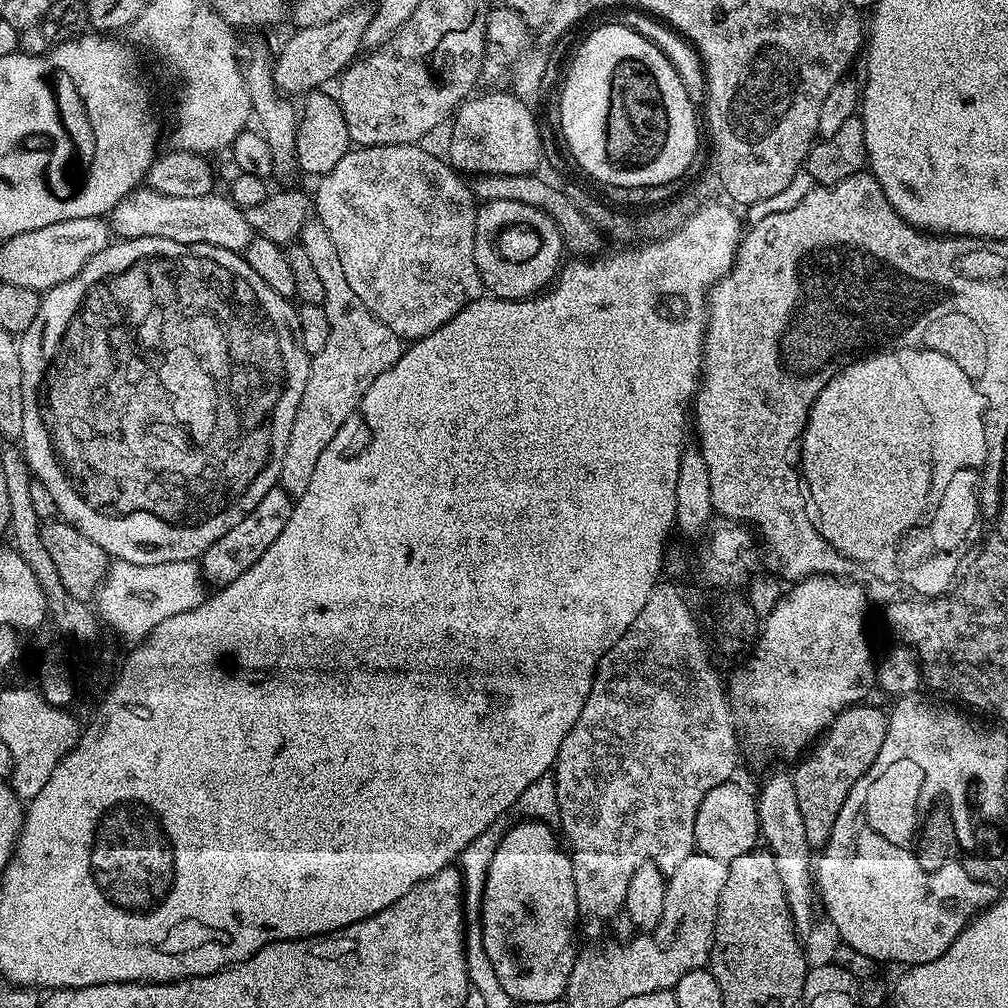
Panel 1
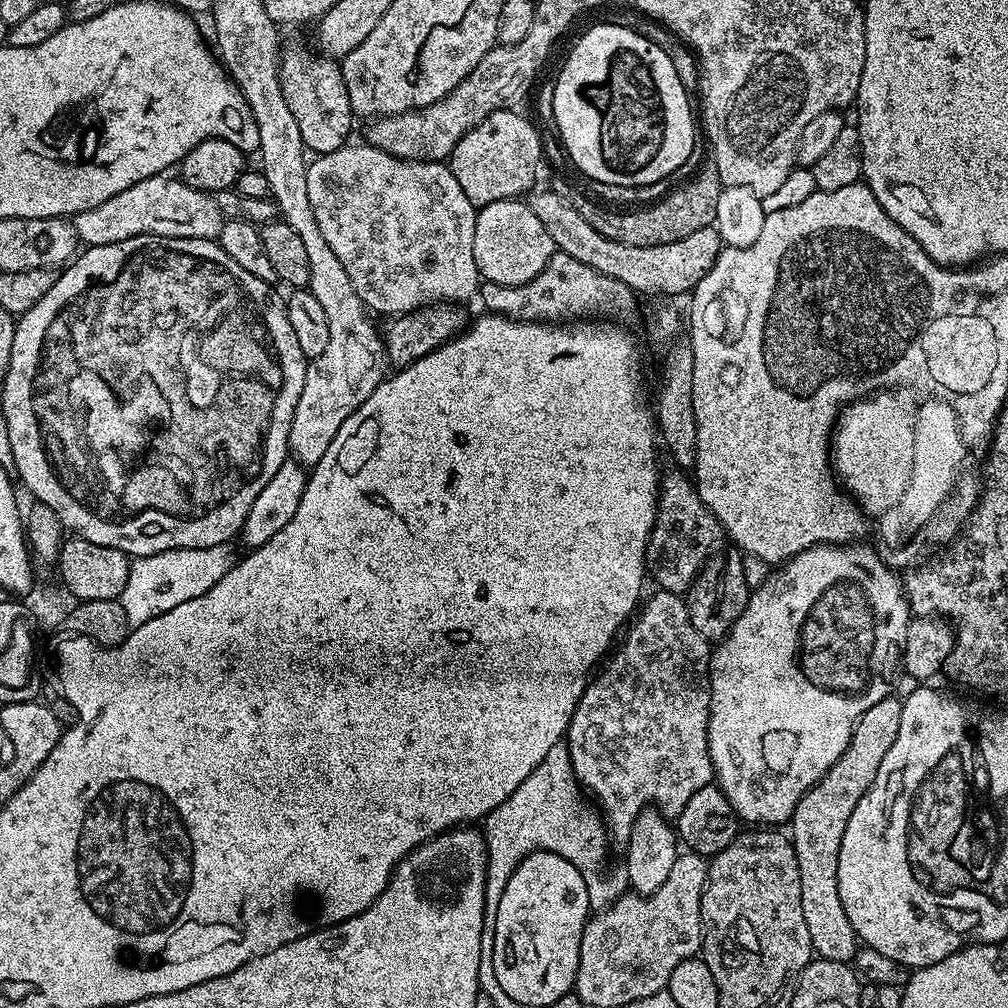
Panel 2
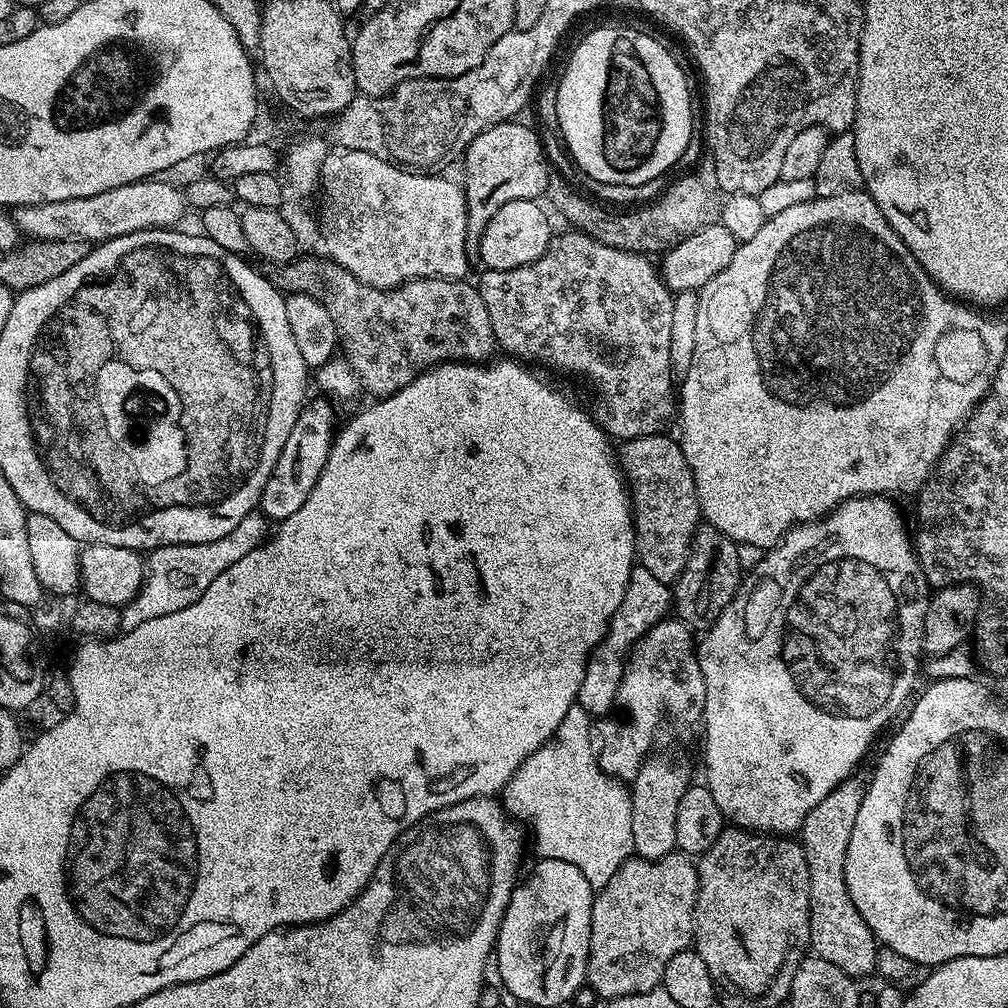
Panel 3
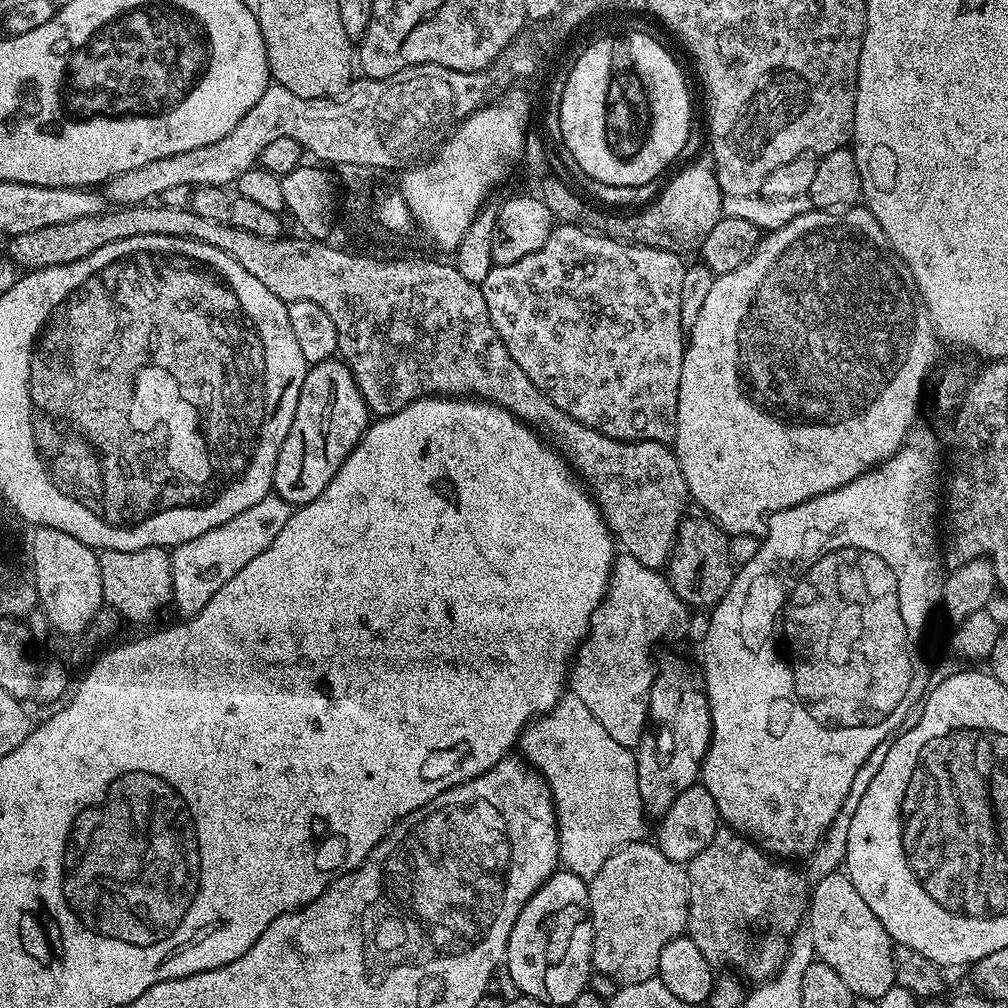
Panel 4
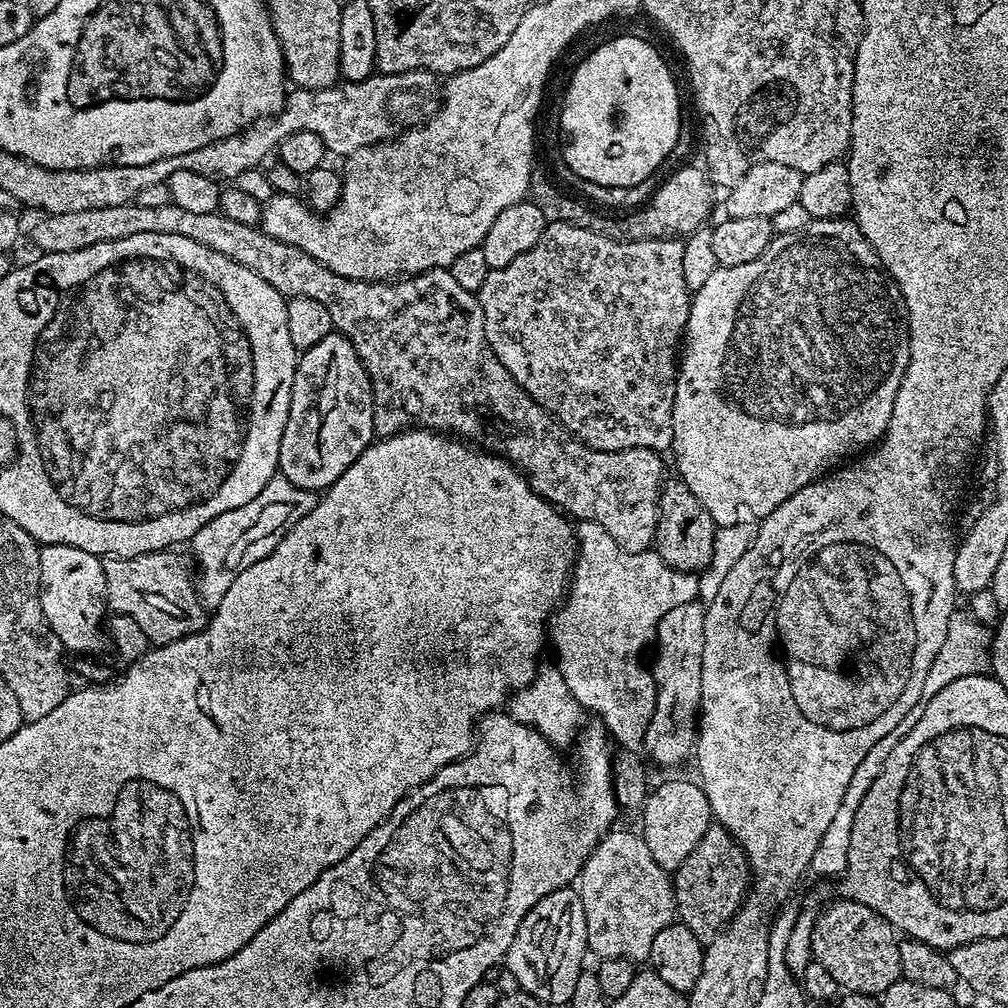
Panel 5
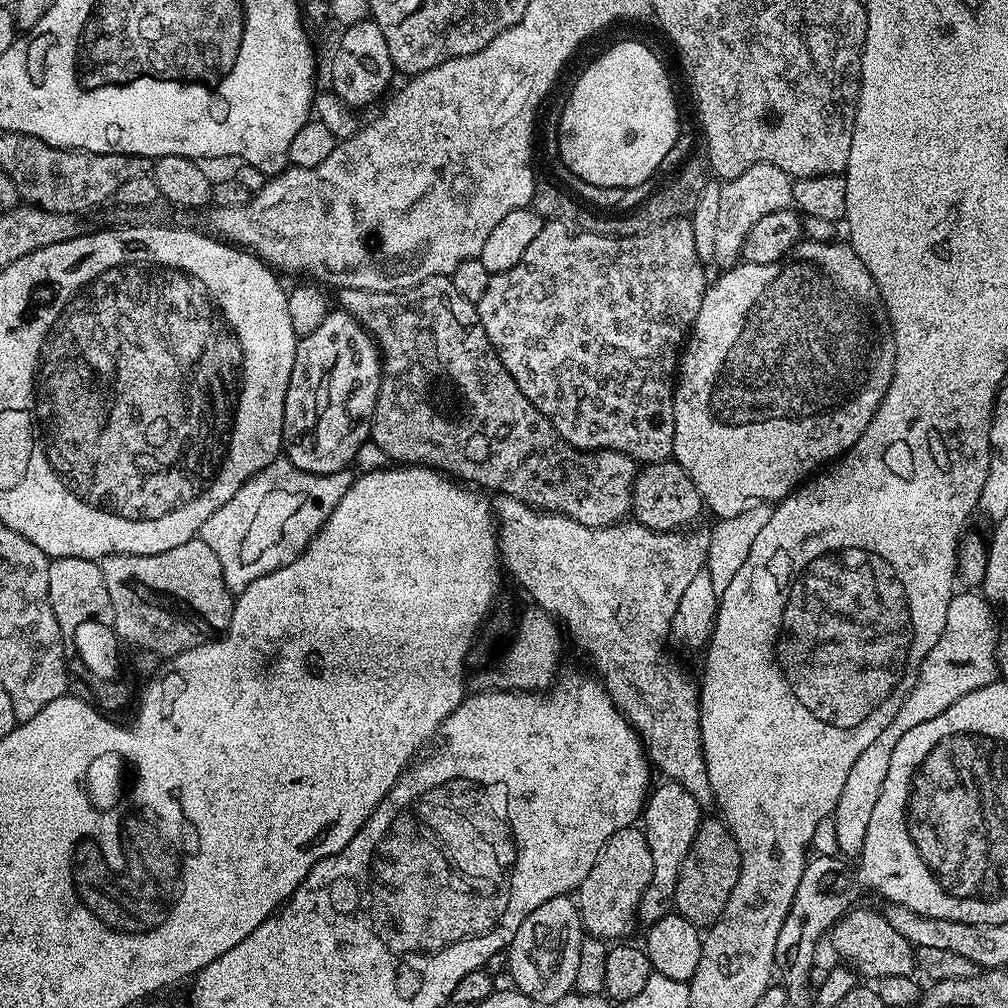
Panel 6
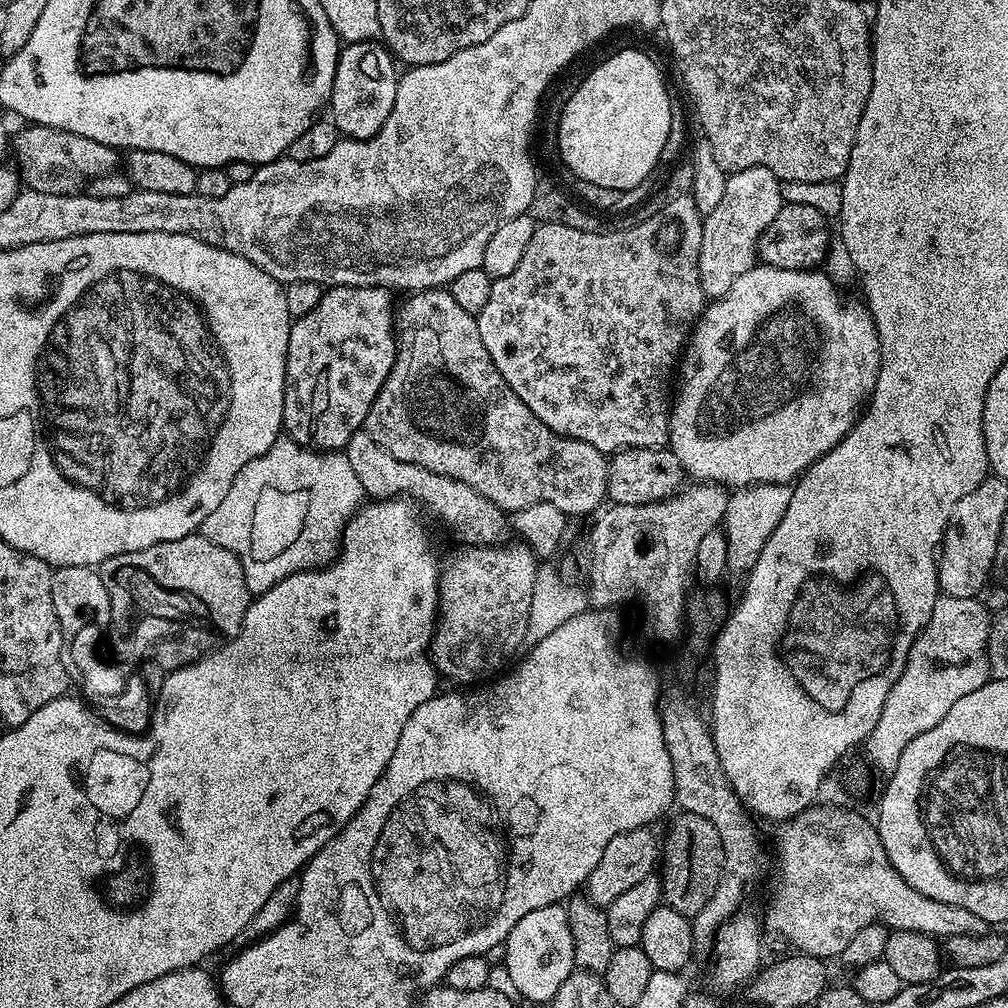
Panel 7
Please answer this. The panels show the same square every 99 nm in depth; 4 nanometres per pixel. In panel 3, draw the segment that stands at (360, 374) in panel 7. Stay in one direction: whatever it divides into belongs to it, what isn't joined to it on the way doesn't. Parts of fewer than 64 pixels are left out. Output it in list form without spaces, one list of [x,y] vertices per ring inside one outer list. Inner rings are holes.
[[[331,403],[311,404],[300,409],[294,430],[290,430],[290,438],[286,438],[286,446],[282,446],[282,454],[278,454],[278,462],[274,462],[270,478],[266,478],[258,508],[269,521],[279,522],[290,518],[290,514],[295,514],[301,508],[302,502],[310,498],[310,490],[314,490],[314,482],[318,482],[328,461],[338,428],[336,412],[331,408]]]

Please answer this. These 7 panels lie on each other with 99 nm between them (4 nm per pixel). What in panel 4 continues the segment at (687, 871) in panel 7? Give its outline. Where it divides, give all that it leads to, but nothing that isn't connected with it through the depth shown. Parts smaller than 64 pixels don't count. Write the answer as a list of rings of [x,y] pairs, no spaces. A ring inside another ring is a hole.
[[[727,826],[717,828],[706,850],[687,861],[690,898],[686,935],[692,939],[694,946],[698,946],[698,950],[702,950],[702,954],[706,954],[713,966],[733,964],[745,981],[763,982],[776,975],[788,957],[790,937],[805,919],[810,899],[810,884],[805,873],[795,872],[788,864],[791,863],[773,858],[747,836],[741,836]]]

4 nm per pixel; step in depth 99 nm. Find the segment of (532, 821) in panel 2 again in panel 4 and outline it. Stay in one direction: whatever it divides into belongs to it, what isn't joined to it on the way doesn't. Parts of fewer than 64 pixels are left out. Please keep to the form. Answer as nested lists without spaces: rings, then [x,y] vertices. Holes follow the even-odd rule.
[[[571,694],[561,695],[560,700],[544,713],[531,720],[518,737],[518,752],[548,783],[552,806],[556,813],[556,833],[560,847],[560,864],[585,882],[592,880],[602,870],[606,858],[622,846],[644,840],[646,813],[638,794],[638,766],[635,751],[610,738],[602,730],[602,722],[586,710],[586,705]]]

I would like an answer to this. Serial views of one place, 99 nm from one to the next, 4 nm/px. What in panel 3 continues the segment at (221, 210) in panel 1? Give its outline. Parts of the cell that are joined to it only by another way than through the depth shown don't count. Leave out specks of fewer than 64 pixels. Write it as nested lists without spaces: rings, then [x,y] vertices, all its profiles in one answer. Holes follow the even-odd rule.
[[[149,178],[139,180],[126,186],[118,186],[106,190],[102,194],[94,194],[90,198],[66,198],[66,202],[42,202],[21,208],[11,209],[12,221],[16,229],[25,237],[33,240],[86,240],[89,242],[103,242],[125,236],[131,232],[141,232],[147,228],[171,229],[186,213],[186,201],[183,191],[179,187],[167,184],[164,178]]]

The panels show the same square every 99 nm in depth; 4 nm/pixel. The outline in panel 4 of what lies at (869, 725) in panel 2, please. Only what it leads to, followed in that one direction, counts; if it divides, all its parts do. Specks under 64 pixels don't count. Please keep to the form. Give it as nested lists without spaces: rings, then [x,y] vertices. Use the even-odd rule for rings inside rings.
[[[843,871],[831,872],[826,878],[815,881],[806,909],[806,926],[812,935],[812,945],[816,951],[815,959],[830,966],[830,970],[834,970],[838,978],[842,978],[842,982],[850,986],[853,997],[865,996],[878,1001],[882,998],[882,994],[886,994],[886,990],[890,990],[896,983],[894,945],[890,934],[886,934],[886,926],[878,922],[874,910],[866,906],[862,894],[854,890],[852,879]]]

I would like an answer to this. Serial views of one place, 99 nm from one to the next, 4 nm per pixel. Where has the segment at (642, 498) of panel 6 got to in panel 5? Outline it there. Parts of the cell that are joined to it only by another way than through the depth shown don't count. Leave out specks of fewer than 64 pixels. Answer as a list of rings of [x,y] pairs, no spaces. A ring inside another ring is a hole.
[[[671,480],[660,489],[654,551],[674,570],[699,574],[707,568],[713,557],[714,534],[718,526],[702,506],[702,502],[698,502],[698,498],[690,494],[683,480]]]

